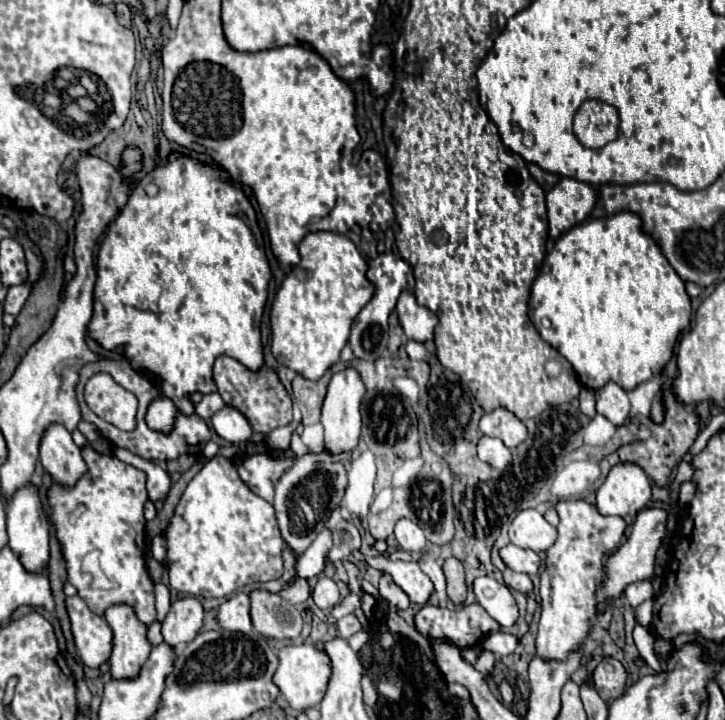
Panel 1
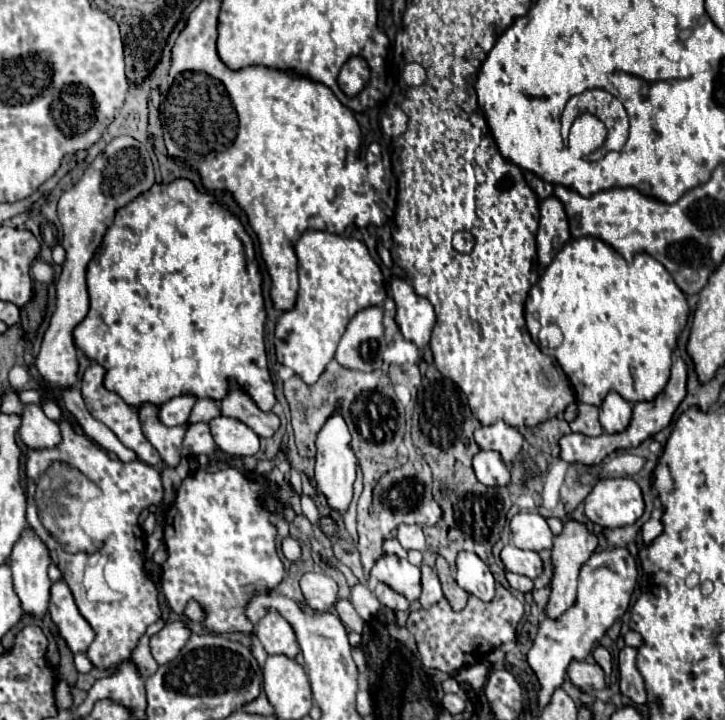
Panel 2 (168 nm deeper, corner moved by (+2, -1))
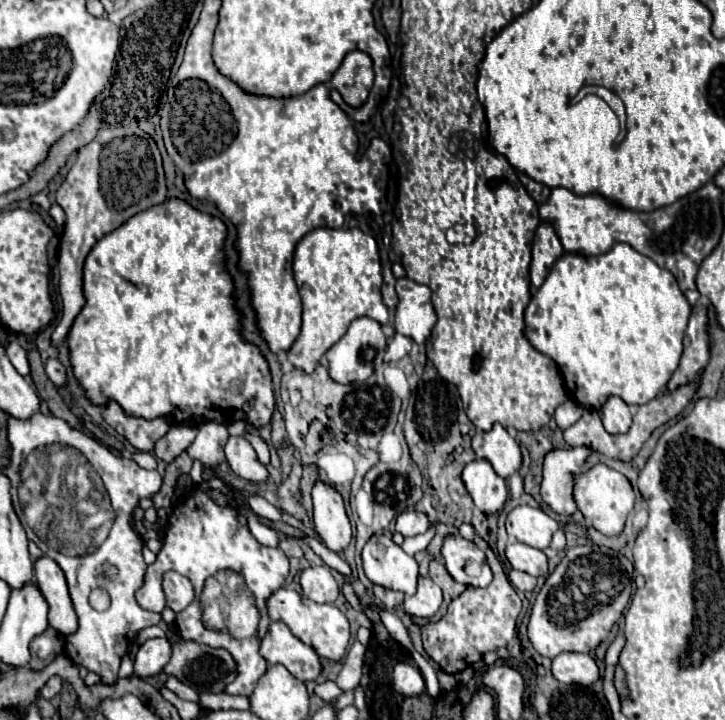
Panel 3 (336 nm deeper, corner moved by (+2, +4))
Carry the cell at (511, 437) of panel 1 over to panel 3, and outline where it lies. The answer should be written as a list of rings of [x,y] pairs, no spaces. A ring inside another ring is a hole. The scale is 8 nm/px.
[[[494,424],[488,432],[476,432],[472,438],[472,448],[476,456],[488,460],[494,466],[496,474],[502,478],[518,472],[522,464],[520,444],[508,434],[502,424]]]

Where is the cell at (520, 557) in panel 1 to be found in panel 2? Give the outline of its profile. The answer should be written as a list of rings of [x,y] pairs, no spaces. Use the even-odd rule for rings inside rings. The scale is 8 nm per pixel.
[[[506,545],[500,555],[502,555],[502,563],[504,563],[506,571],[526,575],[530,579],[536,579],[542,573],[542,559],[536,551]]]

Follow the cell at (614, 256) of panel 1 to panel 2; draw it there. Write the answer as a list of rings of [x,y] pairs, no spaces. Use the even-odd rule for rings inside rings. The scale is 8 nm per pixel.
[[[580,237],[572,239],[554,257],[550,267],[542,273],[540,281],[530,289],[524,317],[534,343],[538,343],[540,327],[556,323],[562,329],[562,345],[554,351],[544,349],[544,353],[554,353],[554,359],[566,373],[580,403],[600,407],[610,391],[616,391],[630,403],[654,401],[662,393],[670,379],[672,351],[676,347],[680,331],[688,321],[688,303],[684,293],[674,283],[672,275],[654,257],[638,253],[632,261],[626,261],[604,241],[594,237]]]

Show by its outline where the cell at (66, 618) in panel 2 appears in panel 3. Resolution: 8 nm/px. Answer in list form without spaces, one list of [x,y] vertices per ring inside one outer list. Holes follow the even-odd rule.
[[[40,558],[36,560],[34,578],[46,602],[50,604],[50,612],[48,612],[50,626],[64,636],[72,636],[72,632],[76,632],[78,628],[78,620],[76,620],[72,600],[68,596],[68,586],[62,568],[52,558]]]

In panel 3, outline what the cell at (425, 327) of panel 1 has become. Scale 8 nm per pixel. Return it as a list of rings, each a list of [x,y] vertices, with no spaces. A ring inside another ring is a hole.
[[[398,278],[396,294],[400,300],[394,314],[396,332],[412,338],[416,344],[424,344],[436,322],[430,288],[410,278]]]

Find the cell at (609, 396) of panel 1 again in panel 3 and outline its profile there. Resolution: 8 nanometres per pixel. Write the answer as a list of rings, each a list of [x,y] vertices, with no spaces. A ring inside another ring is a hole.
[[[610,396],[606,400],[606,404],[600,408],[600,418],[604,428],[610,434],[620,434],[620,432],[628,432],[628,428],[632,426],[632,414],[628,404],[618,398],[618,396]]]

